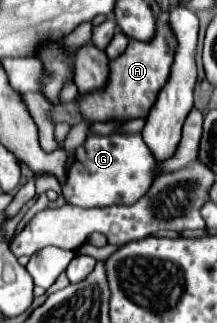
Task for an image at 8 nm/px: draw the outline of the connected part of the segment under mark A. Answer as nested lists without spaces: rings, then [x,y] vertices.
[[[157,19],[157,35],[153,37],[153,41],[143,43],[143,41],[129,41],[127,51],[113,59],[109,63],[111,67],[111,75],[109,75],[109,83],[105,85],[105,89],[89,93],[81,99],[81,111],[87,119],[87,123],[75,125],[67,139],[63,141],[63,149],[71,155],[85,139],[85,131],[91,123],[95,121],[109,121],[109,119],[135,119],[135,117],[147,117],[149,109],[153,107],[159,89],[165,85],[167,77],[169,77],[169,67],[173,63],[173,53],[175,53],[175,35],[169,29],[169,23],[165,19]]]

